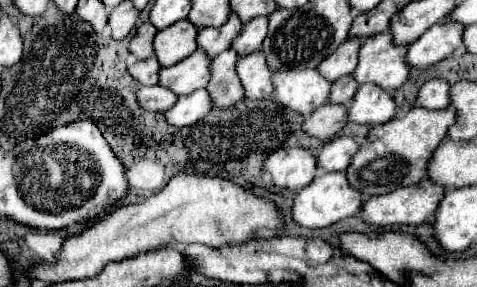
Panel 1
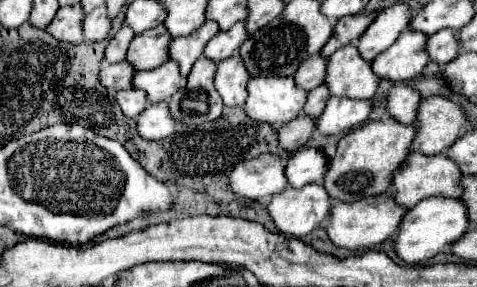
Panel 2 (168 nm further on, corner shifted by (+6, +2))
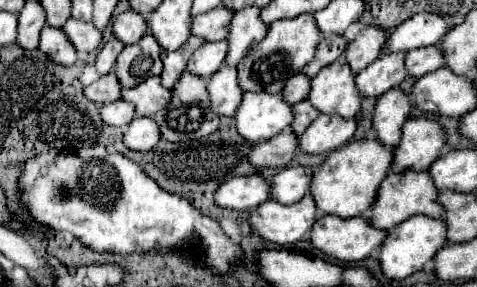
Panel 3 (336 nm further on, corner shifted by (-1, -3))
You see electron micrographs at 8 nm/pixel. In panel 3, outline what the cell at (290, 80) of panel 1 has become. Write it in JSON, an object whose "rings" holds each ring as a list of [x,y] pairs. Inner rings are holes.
{"rings":[[[248,91],[248,93],[244,93],[242,105],[238,107],[234,117],[236,117],[238,133],[248,141],[258,143],[258,141],[264,141],[264,139],[270,139],[270,137],[278,135],[284,129],[290,129],[290,125],[292,125],[292,105],[284,103],[284,95],[282,93],[270,95],[266,91],[260,91],[260,93]]]}

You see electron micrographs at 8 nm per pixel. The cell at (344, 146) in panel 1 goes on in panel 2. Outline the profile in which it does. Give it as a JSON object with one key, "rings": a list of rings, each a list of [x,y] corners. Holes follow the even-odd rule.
{"rings":[[[303,148],[295,152],[285,166],[285,176],[289,186],[303,188],[307,184],[319,184],[325,176],[327,158],[321,150],[315,148]]]}

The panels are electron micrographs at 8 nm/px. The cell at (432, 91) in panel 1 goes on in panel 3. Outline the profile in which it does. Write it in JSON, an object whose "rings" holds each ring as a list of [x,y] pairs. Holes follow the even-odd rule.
{"rings":[[[400,87],[380,95],[374,111],[374,129],[386,147],[396,147],[396,143],[400,143],[402,125],[410,119],[410,111],[410,99]]]}

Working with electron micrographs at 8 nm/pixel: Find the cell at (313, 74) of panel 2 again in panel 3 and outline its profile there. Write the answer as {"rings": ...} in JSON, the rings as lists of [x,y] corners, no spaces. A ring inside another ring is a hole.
{"rings":[[[298,73],[298,75],[292,75],[292,79],[288,79],[288,85],[284,87],[284,99],[294,105],[298,101],[304,101],[308,97],[308,87],[310,87],[310,77],[304,75],[304,73]]]}

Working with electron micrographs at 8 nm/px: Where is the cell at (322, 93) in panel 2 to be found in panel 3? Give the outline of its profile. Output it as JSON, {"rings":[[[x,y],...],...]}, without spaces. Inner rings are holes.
{"rings":[[[308,99],[296,103],[294,105],[294,123],[292,123],[294,133],[300,135],[302,131],[306,131],[308,123],[312,123],[318,115],[320,115],[320,111],[316,111],[316,107],[312,107],[312,103],[308,103]]]}

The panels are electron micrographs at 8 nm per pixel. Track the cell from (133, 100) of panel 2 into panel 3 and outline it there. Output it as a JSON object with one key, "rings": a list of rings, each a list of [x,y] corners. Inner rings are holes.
{"rings":[[[122,99],[114,101],[114,103],[108,103],[100,109],[100,115],[102,119],[108,123],[108,125],[114,125],[114,127],[128,127],[128,123],[136,117],[136,107],[132,107],[132,103],[124,103]]]}

